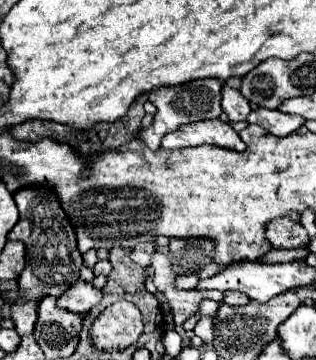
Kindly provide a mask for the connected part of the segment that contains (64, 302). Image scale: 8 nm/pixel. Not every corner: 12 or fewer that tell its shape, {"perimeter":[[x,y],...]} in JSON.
{"perimeter":[[75,281],[57,307],[85,315],[101,301],[91,283]]}

